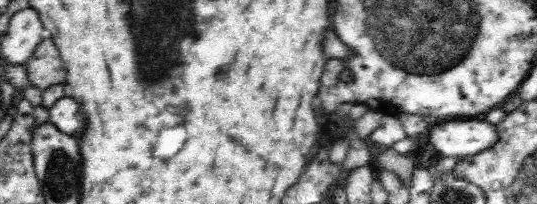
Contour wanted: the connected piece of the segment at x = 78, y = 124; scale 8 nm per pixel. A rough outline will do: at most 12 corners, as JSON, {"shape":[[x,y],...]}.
{"shape":[[69,94],[49,109],[49,120],[78,138],[85,128],[79,103]]}

